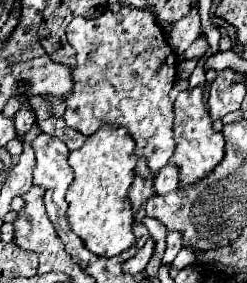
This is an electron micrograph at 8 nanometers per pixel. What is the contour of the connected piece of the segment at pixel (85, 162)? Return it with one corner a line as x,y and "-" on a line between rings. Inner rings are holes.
104,126
96,134
88,136
86,144
70,152
70,166
74,170
74,182
66,192
68,220
72,230
84,240
86,248
96,256
116,256
134,244
132,232
132,208
128,200
128,188
134,180
136,144
128,136
126,128

